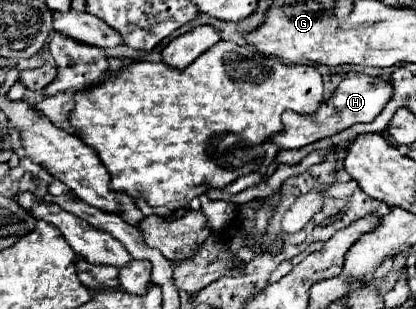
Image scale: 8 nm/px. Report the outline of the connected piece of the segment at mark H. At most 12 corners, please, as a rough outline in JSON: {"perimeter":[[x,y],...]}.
{"perimeter":[[355,73],[315,115],[283,113],[273,143],[301,149],[371,123],[393,97],[389,79]]}

